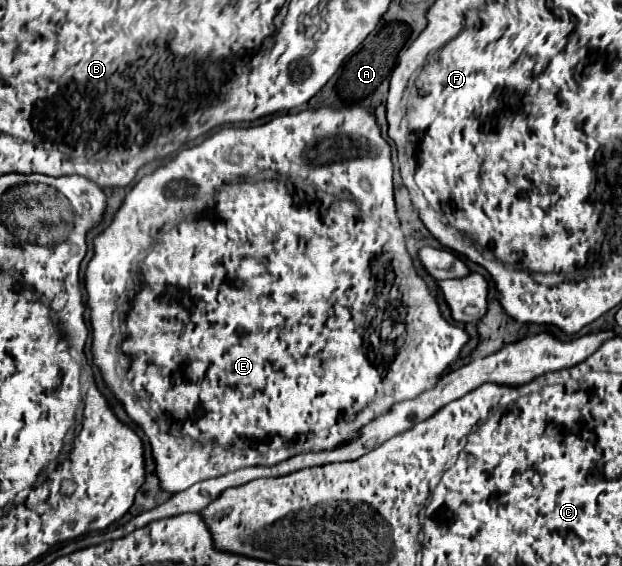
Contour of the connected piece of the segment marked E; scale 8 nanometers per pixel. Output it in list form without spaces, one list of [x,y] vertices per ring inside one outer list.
[[[329,107],[307,109],[293,117],[273,117],[259,127],[219,129],[201,145],[183,149],[171,163],[145,175],[127,193],[113,223],[95,237],[95,257],[87,265],[85,289],[89,297],[93,361],[101,367],[105,383],[125,405],[129,417],[147,435],[161,489],[169,493],[179,493],[199,481],[247,467],[247,459],[251,463],[255,453],[259,453],[255,465],[275,465],[291,455],[321,451],[319,447],[331,449],[345,443],[345,439],[353,439],[361,425],[391,405],[433,387],[441,373],[459,359],[459,351],[469,339],[463,329],[443,319],[435,295],[415,273],[397,221],[391,149],[381,137],[375,117],[365,107],[339,111]]]

